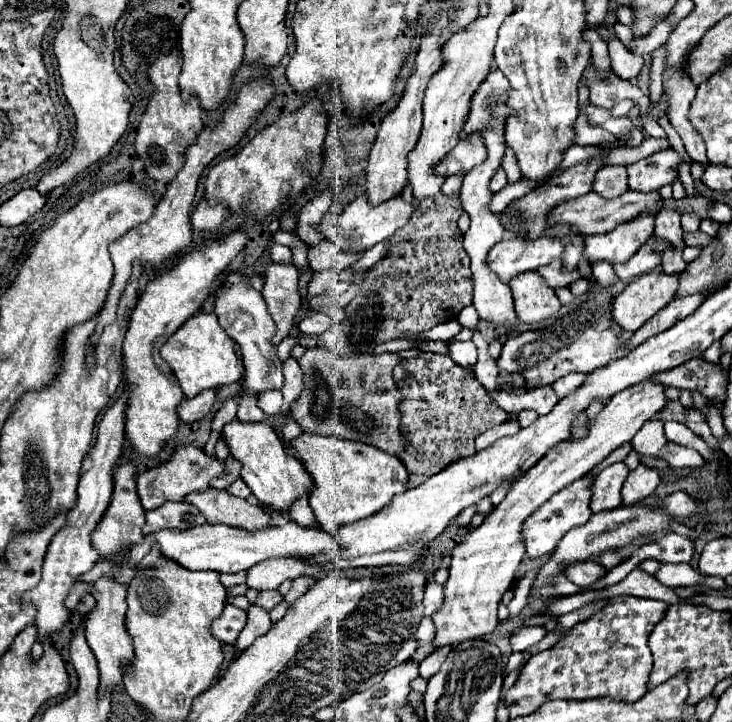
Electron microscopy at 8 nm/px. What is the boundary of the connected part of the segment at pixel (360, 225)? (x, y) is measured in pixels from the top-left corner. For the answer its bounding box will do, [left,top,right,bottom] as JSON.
[341,194,419,250]

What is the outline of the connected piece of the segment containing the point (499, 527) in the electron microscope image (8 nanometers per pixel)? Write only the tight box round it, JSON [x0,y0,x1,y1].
[433,380,667,646]

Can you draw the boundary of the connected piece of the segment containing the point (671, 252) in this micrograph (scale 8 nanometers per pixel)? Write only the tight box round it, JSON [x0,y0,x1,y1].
[663,242,685,272]

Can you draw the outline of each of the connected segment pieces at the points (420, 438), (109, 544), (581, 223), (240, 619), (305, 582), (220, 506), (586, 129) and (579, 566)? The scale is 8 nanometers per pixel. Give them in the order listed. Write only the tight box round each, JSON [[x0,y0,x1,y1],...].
[[393,352,509,488],[93,458,145,560],[547,190,663,234],[211,604,247,644],[285,576,311,606],[185,488,271,532],[573,110,617,146],[567,562,605,590]]

